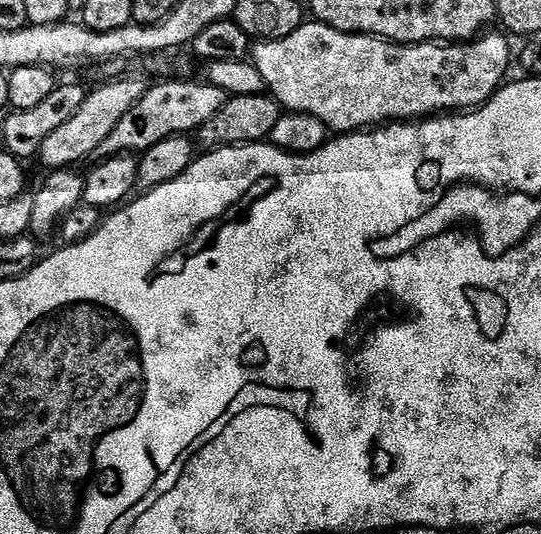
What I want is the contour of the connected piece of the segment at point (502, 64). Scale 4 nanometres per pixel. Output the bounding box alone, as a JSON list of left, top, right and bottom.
[253,20,513,135]

